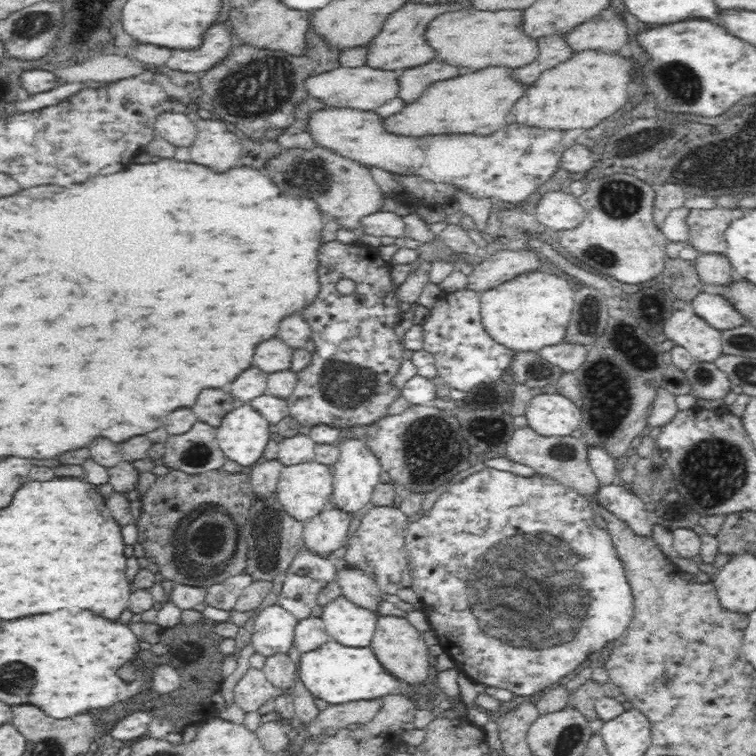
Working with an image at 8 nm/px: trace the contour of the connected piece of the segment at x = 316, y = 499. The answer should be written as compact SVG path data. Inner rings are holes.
M317 461L285 466L279 474L274 494L292 518L304 522L330 506L329 500L333 494L333 475L328 465Z

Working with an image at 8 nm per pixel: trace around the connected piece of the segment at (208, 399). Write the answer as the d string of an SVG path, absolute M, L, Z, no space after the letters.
M206 388L198 396L198 402L192 406L192 412L198 421L202 421L209 426L218 428L222 417L230 412L240 402L234 402L234 398L228 392L222 392L218 388Z

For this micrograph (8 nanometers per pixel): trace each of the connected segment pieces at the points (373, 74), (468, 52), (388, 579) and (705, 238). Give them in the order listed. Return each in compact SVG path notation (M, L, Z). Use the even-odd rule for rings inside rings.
M365 66L358 68L342 68L309 76L303 80L308 96L319 98L326 107L352 108L354 110L373 111L386 101L398 96L397 78L399 72L392 70L371 70Z
M466 7L436 16L419 38L433 50L435 59L454 68L482 70L488 66L515 69L530 64L538 54L534 38L522 36L520 11L481 12Z
M372 505L367 508L358 529L348 538L340 566L358 568L375 580L380 591L398 594L398 589L402 586L402 572L408 568L406 534L409 523L406 518L407 516L394 506Z
M741 208L692 209L688 216L690 240L688 244L700 252L724 254L727 250L725 232L728 225L738 217L743 217L747 210Z

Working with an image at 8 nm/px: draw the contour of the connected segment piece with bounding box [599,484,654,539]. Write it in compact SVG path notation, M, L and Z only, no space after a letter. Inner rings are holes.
M610 485L600 486L601 492L599 493L599 502L607 509L610 510L616 517L625 523L636 535L643 538L652 538L654 534L654 521L651 513L647 511L643 501L635 496L628 490L627 485Z

